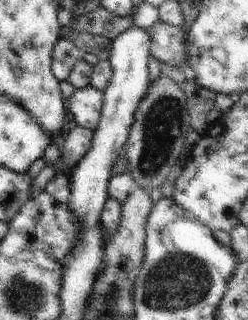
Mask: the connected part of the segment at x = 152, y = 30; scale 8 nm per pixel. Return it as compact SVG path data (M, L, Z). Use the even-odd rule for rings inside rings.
M162 20L156 21L147 29L149 33L150 53L166 67L182 66L188 63L186 36L181 28L170 25Z

